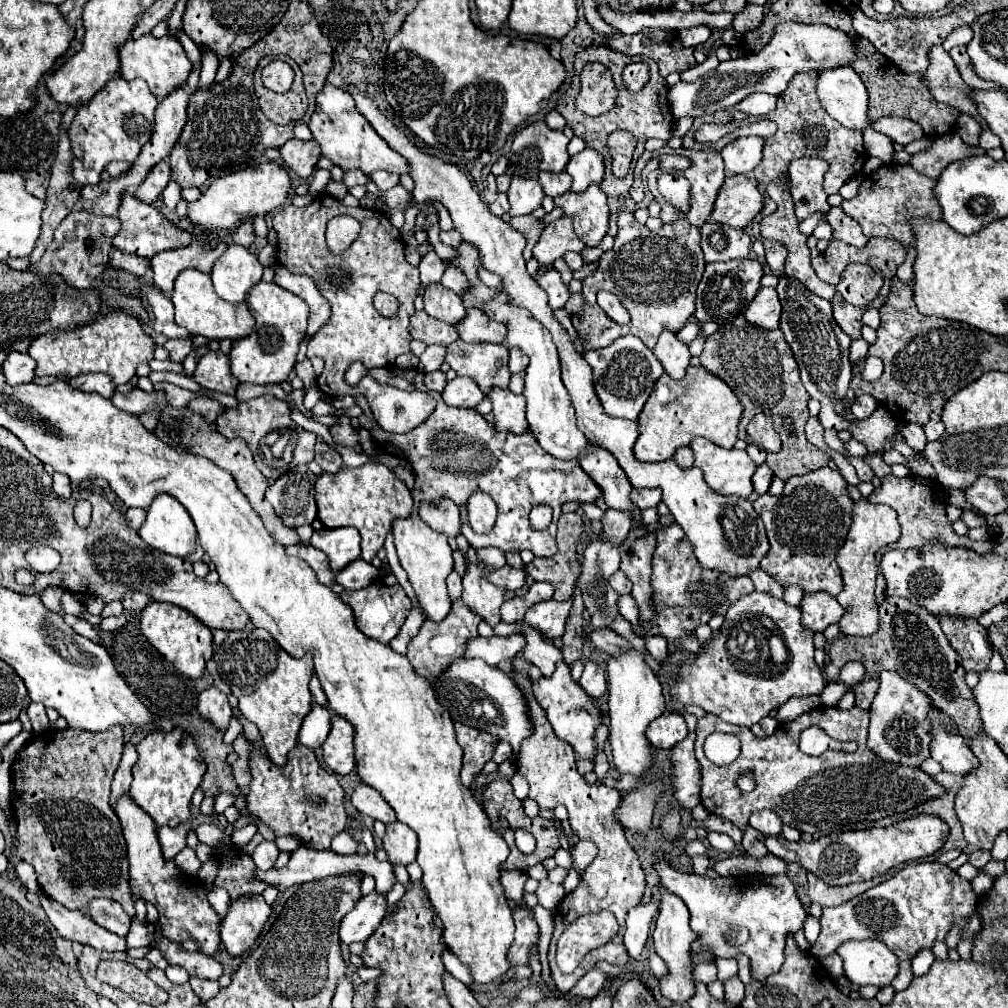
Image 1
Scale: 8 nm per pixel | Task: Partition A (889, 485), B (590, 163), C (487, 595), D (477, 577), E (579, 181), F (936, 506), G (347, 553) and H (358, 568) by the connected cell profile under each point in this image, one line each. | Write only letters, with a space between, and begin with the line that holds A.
A F
B E
C D
G
H

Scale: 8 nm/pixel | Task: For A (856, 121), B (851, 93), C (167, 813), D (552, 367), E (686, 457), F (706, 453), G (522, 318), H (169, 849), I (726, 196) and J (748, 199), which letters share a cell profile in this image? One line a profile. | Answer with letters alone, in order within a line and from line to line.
A B
C
D G
E
F
H
I J

